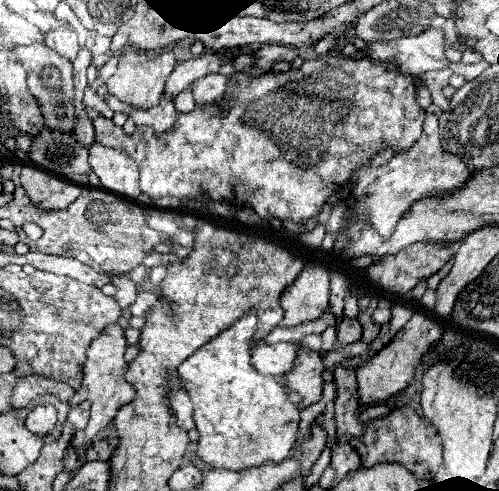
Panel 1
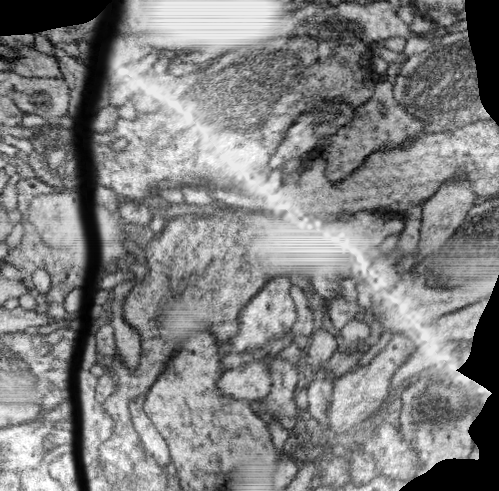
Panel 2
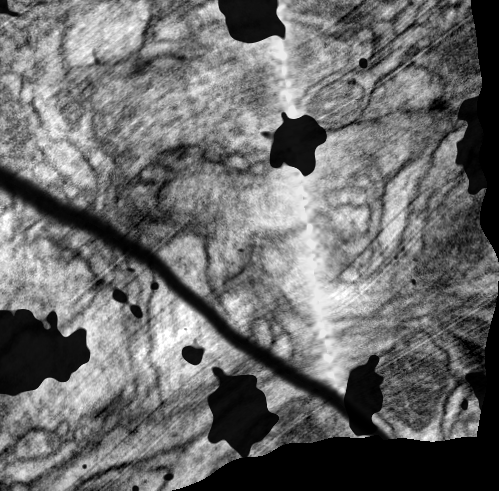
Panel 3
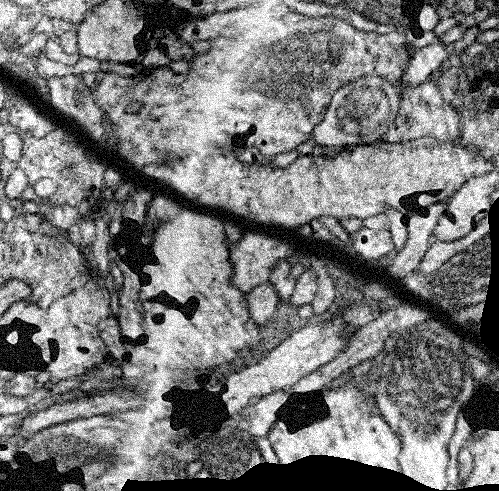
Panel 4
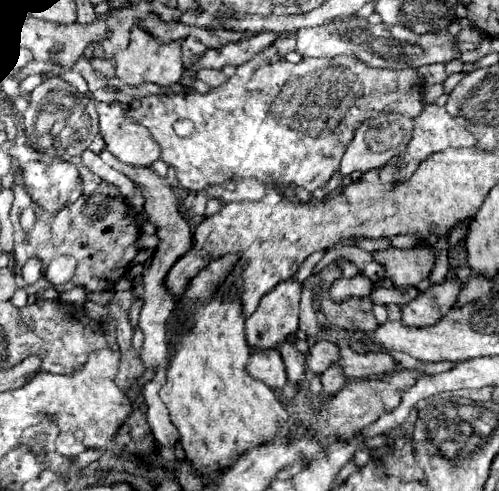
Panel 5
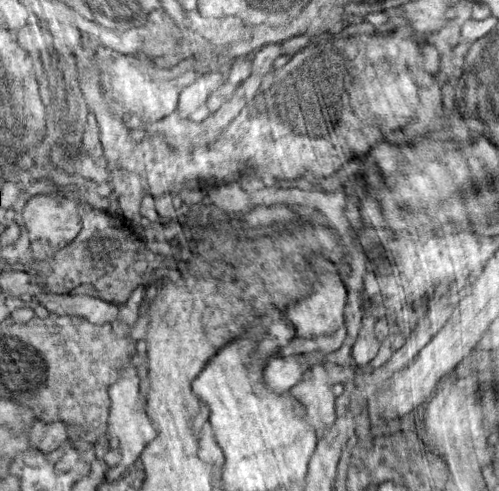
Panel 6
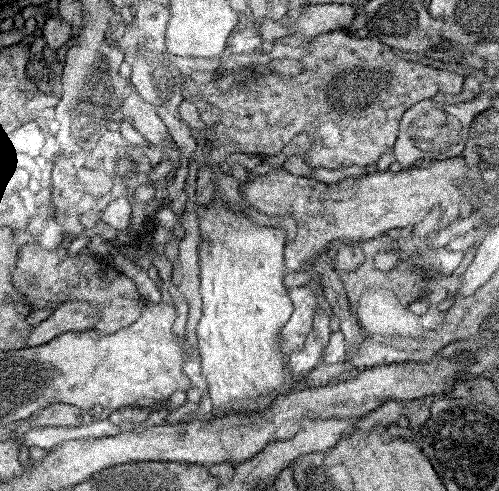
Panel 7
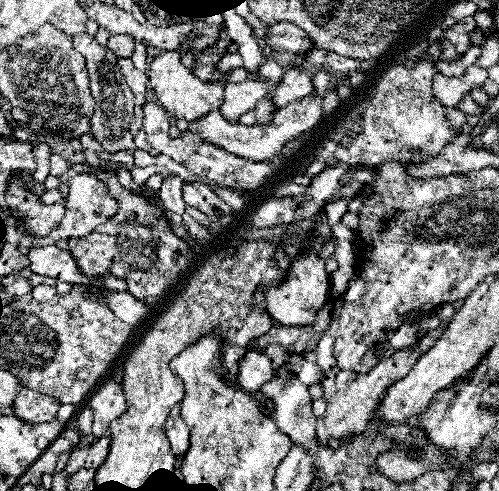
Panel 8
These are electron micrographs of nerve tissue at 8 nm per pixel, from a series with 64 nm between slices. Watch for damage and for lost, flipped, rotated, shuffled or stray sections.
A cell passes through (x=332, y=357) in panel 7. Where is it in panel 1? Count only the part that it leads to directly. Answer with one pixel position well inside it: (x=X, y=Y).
(x=347, y=333)

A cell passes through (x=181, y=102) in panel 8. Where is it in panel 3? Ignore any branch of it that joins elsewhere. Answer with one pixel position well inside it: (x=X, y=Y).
(x=99, y=32)

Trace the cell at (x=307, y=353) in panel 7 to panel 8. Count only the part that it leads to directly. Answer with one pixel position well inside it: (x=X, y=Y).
(x=256, y=369)

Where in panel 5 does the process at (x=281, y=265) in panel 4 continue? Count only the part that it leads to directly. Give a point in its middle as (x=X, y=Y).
(x=295, y=360)

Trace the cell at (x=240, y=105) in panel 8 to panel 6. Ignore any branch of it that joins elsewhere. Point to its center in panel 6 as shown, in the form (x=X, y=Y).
(x=190, y=100)

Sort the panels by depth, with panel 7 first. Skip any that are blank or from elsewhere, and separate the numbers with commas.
7, 3, 4, 5, 2, 1, 6, 8

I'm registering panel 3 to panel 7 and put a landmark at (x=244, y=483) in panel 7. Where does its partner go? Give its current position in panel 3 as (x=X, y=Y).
(x=199, y=461)

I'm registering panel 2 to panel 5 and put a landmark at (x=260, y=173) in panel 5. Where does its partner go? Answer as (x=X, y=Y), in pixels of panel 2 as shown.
(x=204, y=177)

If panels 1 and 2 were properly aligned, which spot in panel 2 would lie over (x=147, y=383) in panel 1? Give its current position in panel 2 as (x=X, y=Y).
(x=121, y=423)

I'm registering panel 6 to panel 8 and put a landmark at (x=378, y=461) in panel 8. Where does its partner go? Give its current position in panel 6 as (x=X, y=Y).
(x=389, y=454)

